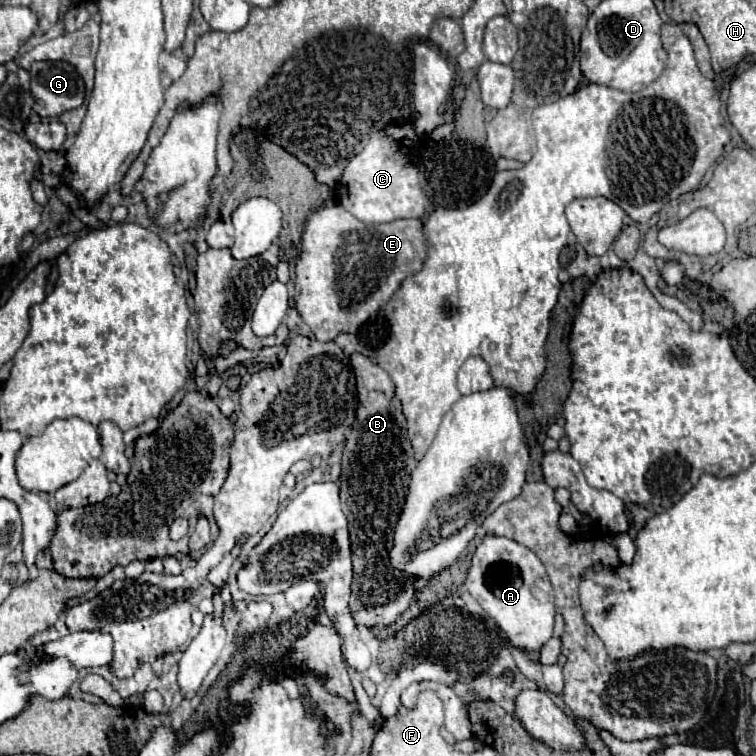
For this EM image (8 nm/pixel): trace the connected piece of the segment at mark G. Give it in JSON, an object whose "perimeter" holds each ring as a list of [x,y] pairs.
{"perimeter":[[[62,60],[34,62],[30,68],[30,88],[34,94],[34,112],[42,118],[56,118],[68,110],[80,108],[86,84],[78,70]]]}

